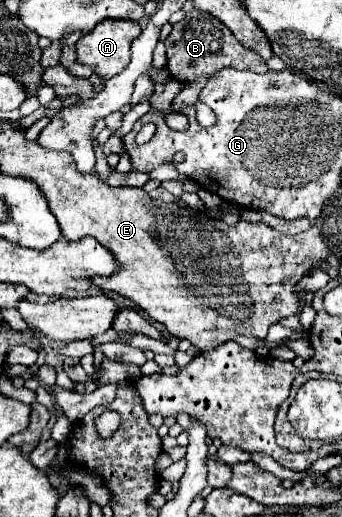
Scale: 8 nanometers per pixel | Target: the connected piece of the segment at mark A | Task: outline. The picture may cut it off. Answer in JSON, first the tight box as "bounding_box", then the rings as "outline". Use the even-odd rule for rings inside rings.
{"bounding_box":[77,19,139,79],"outline":[[[107,19],[77,41],[77,63],[93,67],[101,79],[111,79],[129,65],[129,47],[139,33],[133,21]]]}

